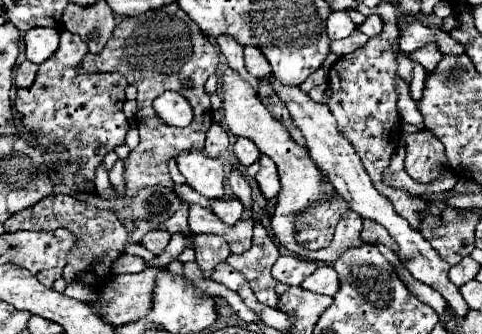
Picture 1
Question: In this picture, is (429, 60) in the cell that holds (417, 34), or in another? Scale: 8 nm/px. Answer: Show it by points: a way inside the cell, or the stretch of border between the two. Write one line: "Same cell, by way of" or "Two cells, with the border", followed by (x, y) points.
Two cells, with the border (407, 54), (414, 52), (415, 50), (422, 48), (423, 46), (428, 45), (437, 45), (437, 48), (442, 53)

